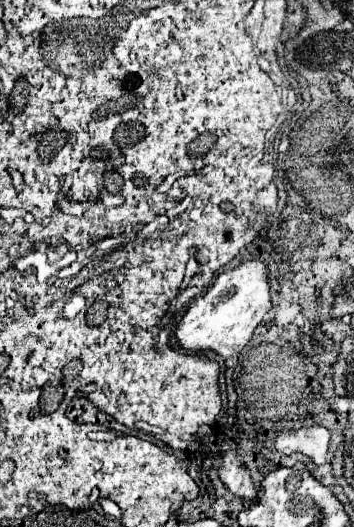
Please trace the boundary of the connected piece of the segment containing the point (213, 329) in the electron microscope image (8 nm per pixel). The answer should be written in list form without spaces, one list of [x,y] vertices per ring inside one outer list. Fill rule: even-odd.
[[[262,259],[244,261],[238,267],[220,273],[208,293],[204,297],[198,297],[182,317],[176,337],[182,347],[192,351],[206,351],[212,349],[226,361],[227,397],[229,408],[236,409],[237,394],[232,373],[238,363],[238,355],[248,345],[254,329],[262,321],[262,317],[270,311],[272,297],[270,297],[270,273]]]

